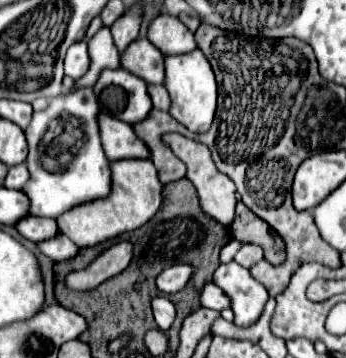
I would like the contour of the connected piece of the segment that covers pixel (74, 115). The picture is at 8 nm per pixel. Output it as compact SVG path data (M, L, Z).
M91 86L55 96L43 112L35 112L25 130L29 142L27 166L31 180L23 192L31 200L33 216L57 218L75 206L107 198L113 188L111 160L107 160L99 134L99 100Z

